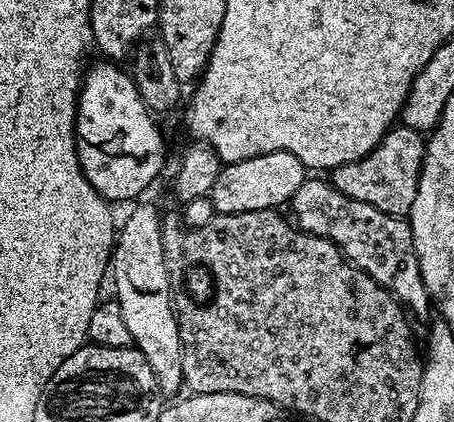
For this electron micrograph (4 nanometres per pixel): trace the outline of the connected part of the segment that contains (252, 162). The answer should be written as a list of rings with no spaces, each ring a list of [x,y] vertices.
[[[266,152],[263,156],[239,158],[222,165],[219,176],[215,180],[215,188],[211,188],[209,200],[217,214],[234,214],[235,212],[255,212],[256,210],[271,210],[292,203],[295,192],[305,182],[307,168],[291,152]]]

